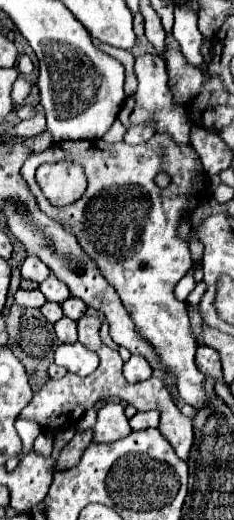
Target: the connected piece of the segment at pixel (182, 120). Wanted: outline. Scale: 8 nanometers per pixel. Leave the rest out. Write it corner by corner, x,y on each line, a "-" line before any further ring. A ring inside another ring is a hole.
143,55
135,59
135,75
137,75
137,91
125,99
121,111
119,111
119,121
125,127
133,127
133,125
149,125
155,129
155,133
165,133
171,135
173,141
177,145
189,143
189,131
191,131
191,121
189,121
189,113
187,107
177,105
173,101
173,93
169,89
167,83
167,67
163,57
159,55

